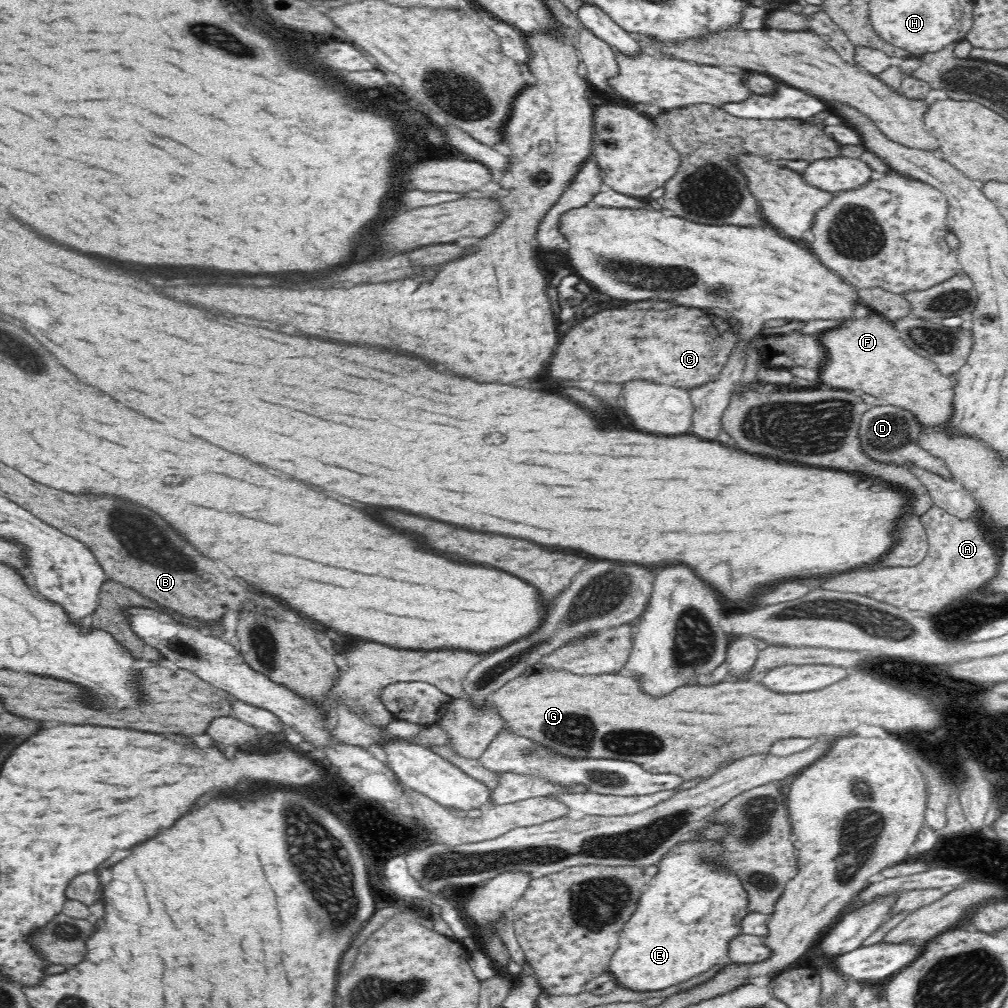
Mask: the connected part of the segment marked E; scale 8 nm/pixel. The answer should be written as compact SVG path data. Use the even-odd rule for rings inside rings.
M708 819L704 825L691 827L690 831L691 838L680 841L675 850L670 849L662 856L658 862L658 872L648 880L646 890L638 898L634 914L617 934L619 947L610 959L608 971L615 976L620 987L630 990L662 990L697 977L716 964L731 963L728 956L729 942L742 933L741 920L751 910L749 894L746 894L740 878L720 870L727 868L721 856L725 851L724 838L730 834L730 829L723 822Z

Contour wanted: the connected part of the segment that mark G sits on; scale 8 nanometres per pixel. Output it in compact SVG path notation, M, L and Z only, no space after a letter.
M535 663L533 666L524 669L524 672L509 680L505 686L502 686L501 690L494 692L490 696L490 703L496 707L496 711L502 717L504 721L504 727L510 731L510 733L522 737L526 737L531 741L538 743L558 753L558 755L564 755L564 757L570 757L570 759L612 759L619 761L628 761L640 765L644 770L650 771L654 774L677 774L682 777L682 780L692 780L692 778L706 779L711 774L714 774L726 760L738 760L750 754L762 754L762 752L769 752L772 744L776 740L784 740L784 738L818 738L820 736L833 736L838 738L846 734L852 734L854 730L860 726L860 724L872 724L872 726L882 726L887 731L892 733L899 733L912 730L934 730L940 726L942 722L942 716L938 712L938 708L934 706L934 702L926 696L920 696L916 692L908 692L904 688L900 688L898 685L892 685L891 683L882 682L880 678L872 674L866 674L862 671L860 674L848 674L846 678L842 679L842 682L836 682L824 690L814 690L814 692L798 692L798 693L780 693L778 691L772 691L768 687L764 686L764 683L752 682L749 680L725 680L716 686L682 686L678 688L674 694L666 696L664 698L651 698L648 694L645 694L638 684L638 681L634 679L634 676L620 676L620 675L579 675L566 671L558 671L550 667L544 667L542 663Z

